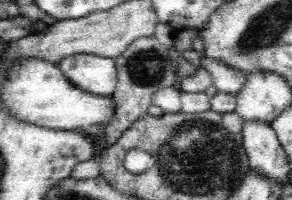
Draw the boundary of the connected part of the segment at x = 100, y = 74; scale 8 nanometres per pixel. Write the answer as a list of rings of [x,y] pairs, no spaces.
[[[78,53],[62,59],[59,68],[80,90],[95,96],[113,96],[117,78],[113,58]]]

